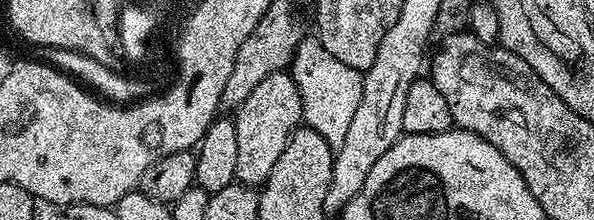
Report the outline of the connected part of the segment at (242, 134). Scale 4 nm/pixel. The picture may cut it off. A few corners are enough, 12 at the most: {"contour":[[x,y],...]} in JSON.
{"contour":[[290,72],[234,110],[236,182],[261,187],[303,121]]}

